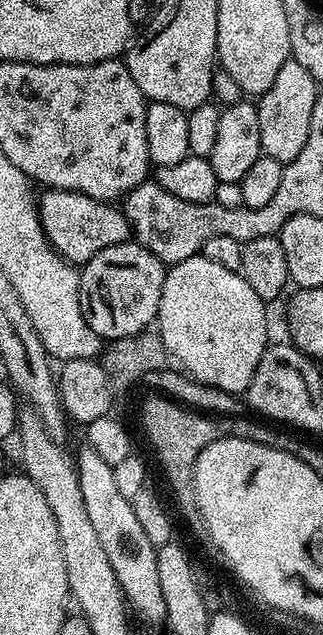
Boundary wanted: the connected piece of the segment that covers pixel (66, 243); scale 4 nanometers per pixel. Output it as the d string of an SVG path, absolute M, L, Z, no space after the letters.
M47 188L42 193L37 198L39 223L50 240L51 247L67 262L85 263L97 256L97 252L105 252L105 248L113 248L113 244L121 244L132 237L129 220L118 205L93 200L81 192L72 190Z

